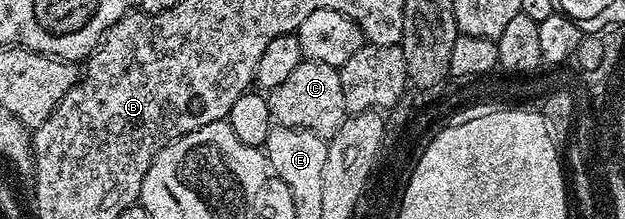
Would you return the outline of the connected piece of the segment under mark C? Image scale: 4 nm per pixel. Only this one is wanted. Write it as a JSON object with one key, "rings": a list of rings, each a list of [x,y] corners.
{"rings":[[[303,59],[302,63],[296,66],[296,70],[288,74],[285,82],[269,89],[268,99],[270,119],[275,125],[303,128],[323,138],[335,136],[348,115],[338,69],[315,60]]]}

